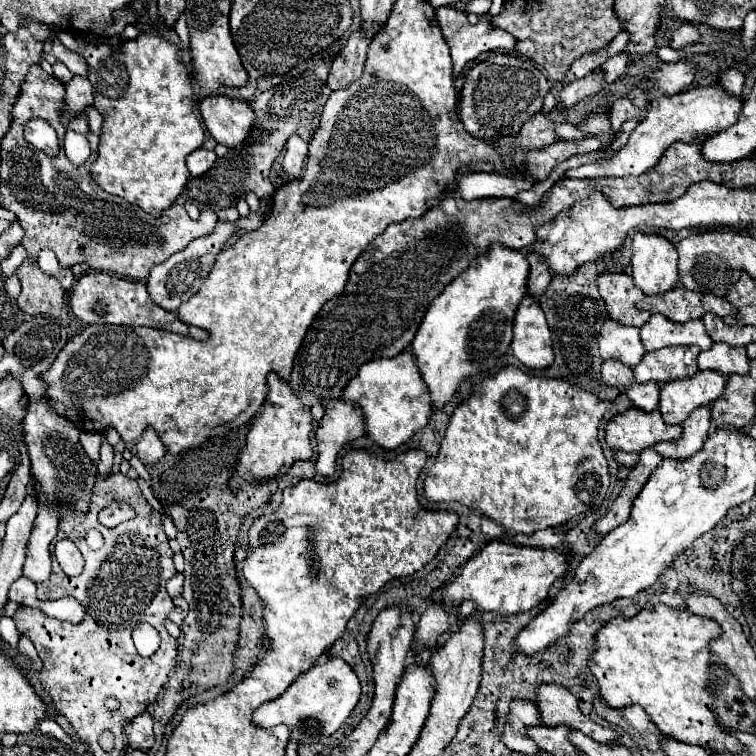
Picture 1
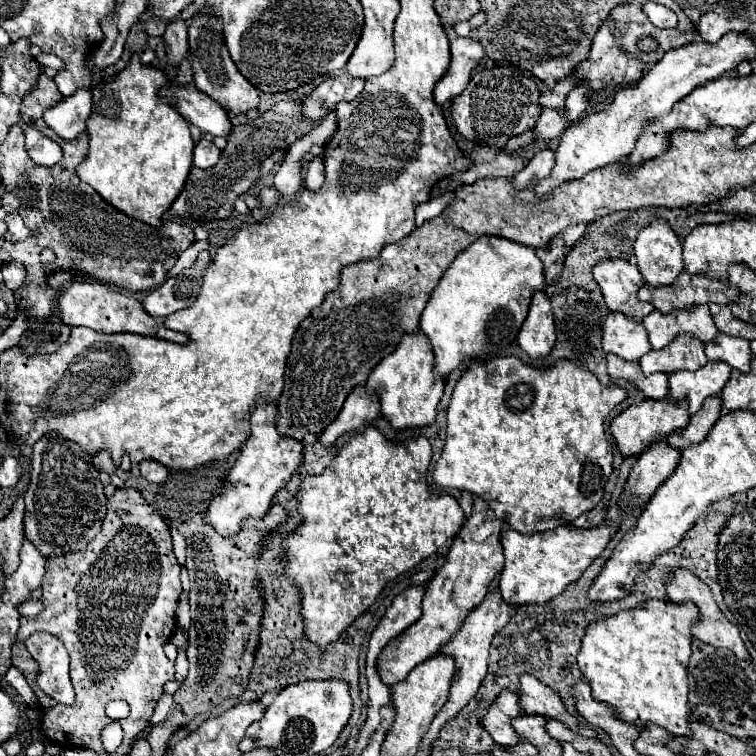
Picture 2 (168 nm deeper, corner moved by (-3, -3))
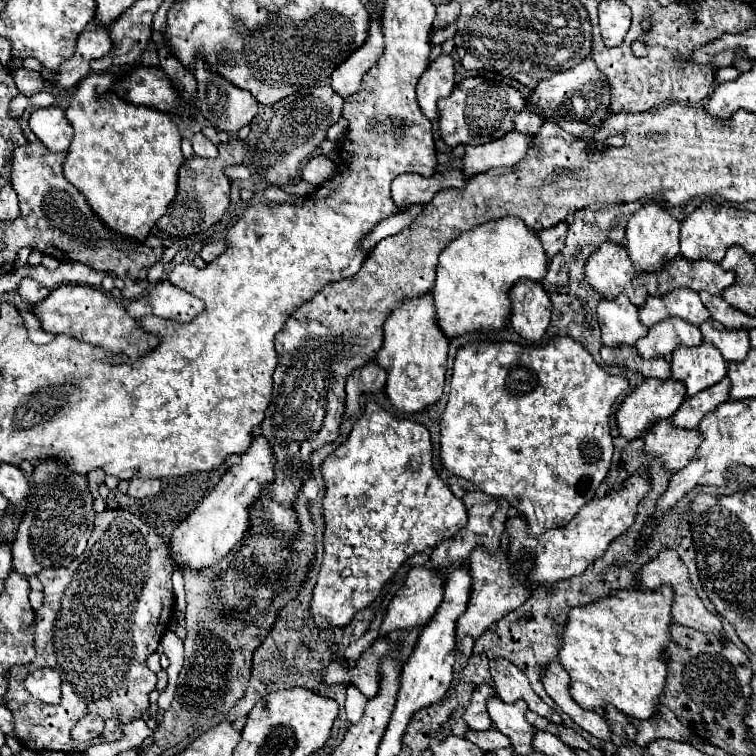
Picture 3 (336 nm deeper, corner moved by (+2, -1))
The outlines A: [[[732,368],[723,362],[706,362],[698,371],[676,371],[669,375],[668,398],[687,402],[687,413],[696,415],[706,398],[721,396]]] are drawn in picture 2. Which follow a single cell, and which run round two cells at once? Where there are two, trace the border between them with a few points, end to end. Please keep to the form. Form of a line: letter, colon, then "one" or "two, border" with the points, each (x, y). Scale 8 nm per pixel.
A: one

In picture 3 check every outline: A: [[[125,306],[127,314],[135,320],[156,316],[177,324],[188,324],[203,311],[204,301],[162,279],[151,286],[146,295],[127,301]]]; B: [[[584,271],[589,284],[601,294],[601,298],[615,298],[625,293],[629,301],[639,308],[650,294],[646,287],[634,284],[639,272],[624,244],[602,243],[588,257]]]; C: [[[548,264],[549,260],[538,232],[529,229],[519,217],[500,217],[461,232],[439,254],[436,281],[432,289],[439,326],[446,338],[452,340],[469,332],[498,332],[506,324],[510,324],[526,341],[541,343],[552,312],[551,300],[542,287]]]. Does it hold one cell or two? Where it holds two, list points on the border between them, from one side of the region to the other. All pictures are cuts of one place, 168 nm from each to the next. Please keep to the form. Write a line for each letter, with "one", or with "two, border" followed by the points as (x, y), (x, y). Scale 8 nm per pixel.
A: one
B: one
C: two, border (541, 282), (520, 279), (508, 290), (508, 298), (510, 300), (509, 323)

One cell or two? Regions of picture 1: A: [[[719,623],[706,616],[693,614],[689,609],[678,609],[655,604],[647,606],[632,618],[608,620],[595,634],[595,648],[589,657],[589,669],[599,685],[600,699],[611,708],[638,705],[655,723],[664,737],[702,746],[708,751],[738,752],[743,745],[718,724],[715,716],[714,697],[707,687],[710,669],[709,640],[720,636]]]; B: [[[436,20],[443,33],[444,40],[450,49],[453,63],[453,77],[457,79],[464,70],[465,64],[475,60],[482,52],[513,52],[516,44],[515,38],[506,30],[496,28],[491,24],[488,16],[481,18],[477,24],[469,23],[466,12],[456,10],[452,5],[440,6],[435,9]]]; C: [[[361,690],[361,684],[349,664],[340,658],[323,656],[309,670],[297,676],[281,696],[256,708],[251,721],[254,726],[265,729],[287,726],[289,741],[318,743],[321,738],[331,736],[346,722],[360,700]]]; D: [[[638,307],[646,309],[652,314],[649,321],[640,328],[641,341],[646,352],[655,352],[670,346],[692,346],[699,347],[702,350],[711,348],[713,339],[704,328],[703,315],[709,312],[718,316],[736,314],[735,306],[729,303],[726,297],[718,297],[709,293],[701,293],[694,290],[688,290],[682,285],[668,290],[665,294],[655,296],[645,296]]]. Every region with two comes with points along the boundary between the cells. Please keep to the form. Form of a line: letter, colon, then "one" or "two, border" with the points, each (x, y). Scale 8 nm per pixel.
A: one
B: one
C: one
D: two, border (652, 315), (660, 313), (676, 322), (686, 322), (691, 319), (701, 318)

